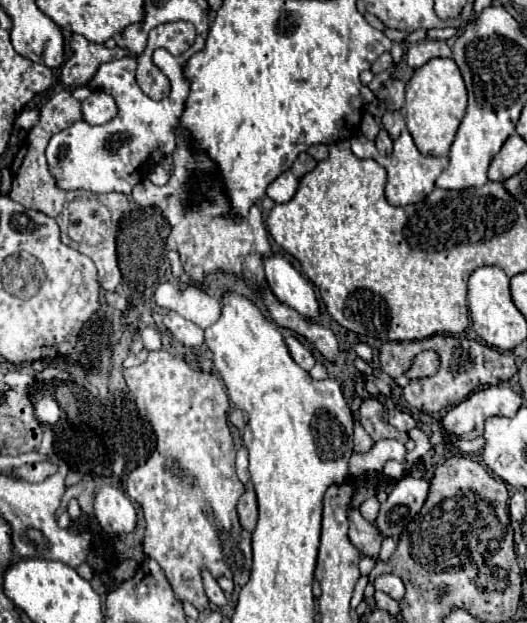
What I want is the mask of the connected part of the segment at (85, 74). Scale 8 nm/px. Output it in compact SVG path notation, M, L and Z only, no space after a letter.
M73 34L69 40L71 46L71 58L63 64L61 68L61 80L67 86L87 86L87 82L93 78L95 70L99 68L99 64L103 62L111 62L115 58L123 58L129 52L123 48L105 48L103 44L95 44L85 40L79 34Z

